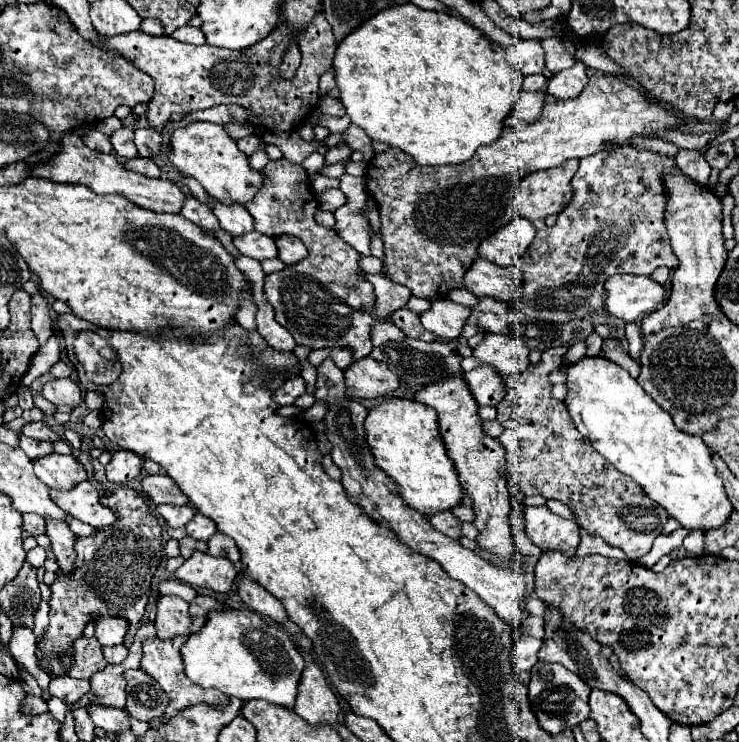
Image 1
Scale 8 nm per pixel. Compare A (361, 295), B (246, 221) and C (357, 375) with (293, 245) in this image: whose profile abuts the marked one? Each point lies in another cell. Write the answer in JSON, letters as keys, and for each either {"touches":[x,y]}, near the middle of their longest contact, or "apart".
{"A":{"touches":[297,238]},"B":"apart","C":"apart"}

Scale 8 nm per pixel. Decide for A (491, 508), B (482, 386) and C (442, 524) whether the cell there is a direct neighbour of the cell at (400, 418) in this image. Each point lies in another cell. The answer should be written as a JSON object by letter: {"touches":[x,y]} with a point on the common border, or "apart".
{"A":{"touches":[443,441]},"B":"apart","C":{"touches":[437,512]}}

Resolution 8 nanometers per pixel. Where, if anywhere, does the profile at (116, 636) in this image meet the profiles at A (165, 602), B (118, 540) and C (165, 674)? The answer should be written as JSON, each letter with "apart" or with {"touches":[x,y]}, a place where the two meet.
{"A":"apart","B":{"touches":[112,616]},"C":"apart"}

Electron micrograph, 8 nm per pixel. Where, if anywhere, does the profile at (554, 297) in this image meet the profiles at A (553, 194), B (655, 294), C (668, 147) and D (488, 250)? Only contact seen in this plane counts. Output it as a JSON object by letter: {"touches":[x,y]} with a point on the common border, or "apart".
{"A":{"touches":[572,188]},"B":{"touches":[616,274]},"C":{"touches":[653,151]},"D":{"touches":[527,248]}}

